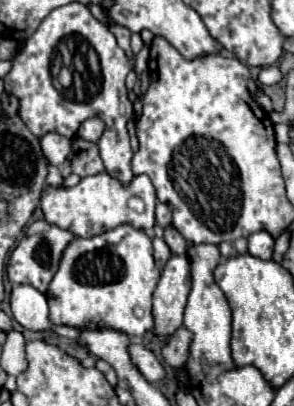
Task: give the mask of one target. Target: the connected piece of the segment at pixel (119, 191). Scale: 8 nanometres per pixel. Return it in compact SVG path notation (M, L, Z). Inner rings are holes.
M102 172L102 174L82 178L74 188L48 188L42 194L44 218L64 230L70 230L74 236L82 236L82 238L98 236L120 224L132 224L138 226L140 230L148 230L154 226L154 206L156 206L154 186L146 176L136 176L134 182L122 186L118 180ZM132 196L144 200L146 204L144 212L134 212L128 208L128 200Z

